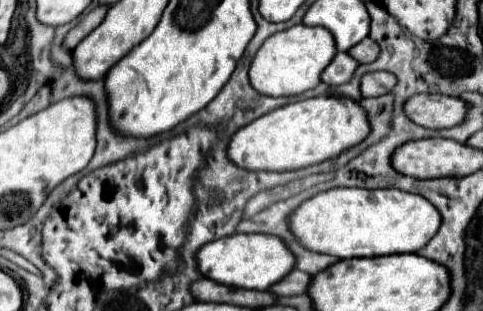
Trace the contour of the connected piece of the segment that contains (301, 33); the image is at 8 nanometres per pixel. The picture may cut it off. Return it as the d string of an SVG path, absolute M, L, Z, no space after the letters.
M294 25L284 31L268 37L254 55L248 77L258 93L280 97L280 95L300 95L308 89L314 89L320 83L320 73L328 67L328 63L336 55L336 43L330 31L324 27L308 27Z

